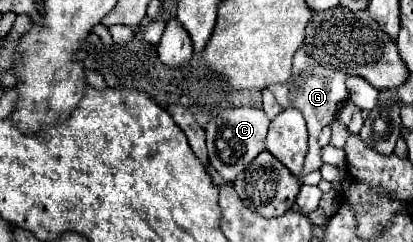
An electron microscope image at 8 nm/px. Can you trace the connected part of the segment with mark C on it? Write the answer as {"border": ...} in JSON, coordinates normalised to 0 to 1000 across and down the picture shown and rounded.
{"border":[[[554,442],[501,508],[496,566],[501,566],[506,657],[545,748],[564,756],[569,731],[584,707],[593,707],[593,690],[627,640],[627,624],[642,616],[646,525],[651,525],[646,475],[637,467],[637,450],[617,442]]]}

